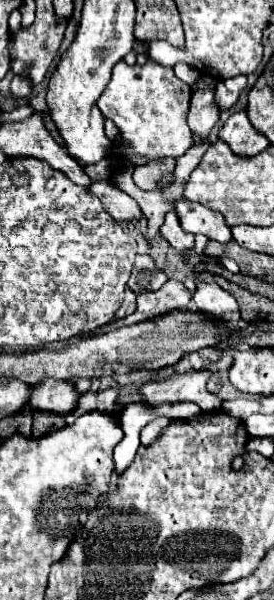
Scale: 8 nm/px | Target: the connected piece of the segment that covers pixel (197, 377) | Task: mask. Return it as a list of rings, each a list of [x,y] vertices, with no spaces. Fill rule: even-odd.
[[[192,371],[192,373],[160,373],[156,381],[146,383],[140,393],[148,405],[162,403],[180,403],[194,401],[202,411],[218,411],[222,401],[216,395],[206,391],[206,381],[210,379],[208,371]]]

